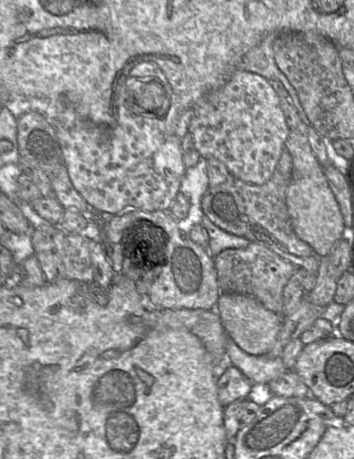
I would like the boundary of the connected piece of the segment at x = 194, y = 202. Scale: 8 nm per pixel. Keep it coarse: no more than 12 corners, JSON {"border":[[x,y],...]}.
{"border":[[206,159],[186,169],[179,192],[188,215],[178,220],[186,235],[202,223],[201,198],[209,187]]}

